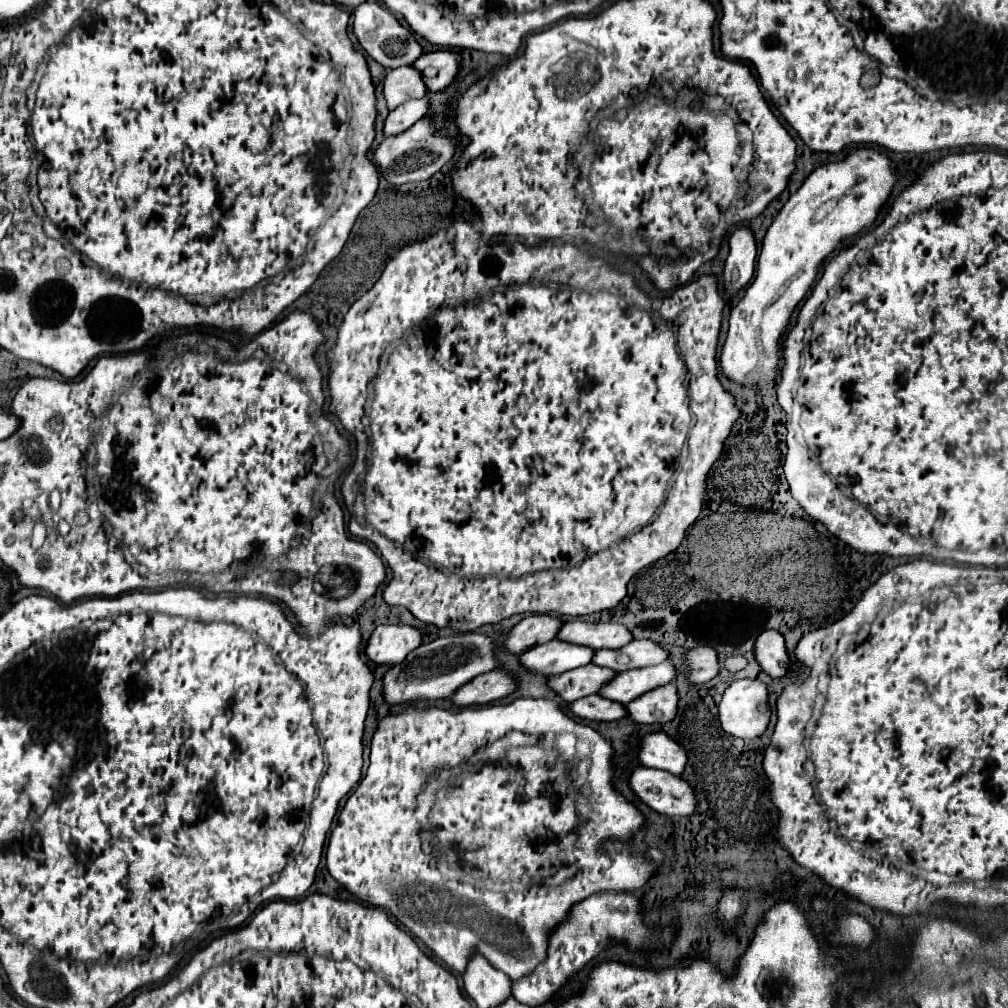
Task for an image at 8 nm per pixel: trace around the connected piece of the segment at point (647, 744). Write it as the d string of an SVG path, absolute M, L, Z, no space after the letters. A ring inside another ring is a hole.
M663 731L643 737L639 759L645 767L663 769L671 775L681 775L687 765L687 753L683 753L683 747Z

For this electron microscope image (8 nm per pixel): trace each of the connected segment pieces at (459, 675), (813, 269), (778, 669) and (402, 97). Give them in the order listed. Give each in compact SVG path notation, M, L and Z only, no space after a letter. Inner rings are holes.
M463 633L451 637L439 637L431 643L423 643L415 649L403 663L395 665L383 677L385 701L391 705L397 703L415 703L415 701L435 701L451 697L459 687L475 677L495 671L499 667L497 647L489 635L483 633Z
M853 149L843 161L833 161L815 169L805 179L801 189L791 195L791 199L785 203L785 207L781 209L781 213L777 215L777 219L773 221L773 225L769 227L763 239L763 247L757 259L753 281L745 289L745 295L739 299L739 303L731 309L729 333L721 351L721 369L729 379L741 385L759 383L759 381L775 381L779 373L777 363L781 359L781 339L783 339L785 327L789 325L793 309L809 291L817 275L817 267L821 265L821 261L825 261L833 253L839 241L859 233L861 229L865 229L877 219L879 209L887 201L889 191L895 185L895 181L897 181L897 171L891 167L891 161L887 155L871 151L871 149Z
M763 631L757 637L755 657L763 671L773 679L781 679L793 669L793 661L789 659L785 649L785 639L779 631Z
M415 67L391 69L385 77L383 95L387 99L389 111L409 99L421 99L425 97L425 93L427 93L427 87L423 83L421 73Z

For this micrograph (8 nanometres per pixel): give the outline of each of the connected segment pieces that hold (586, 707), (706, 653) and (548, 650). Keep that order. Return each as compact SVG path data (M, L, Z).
M589 695L575 703L571 703L571 711L589 721L619 721L627 717L625 705L619 705L617 701L605 699L601 695Z
M697 647L687 653L689 679L693 683L707 683L719 673L719 653L711 647Z
M553 639L549 643L543 643L525 651L523 655L519 655L519 659L521 659L521 665L525 665L533 673L559 675L583 665L589 665L593 655L595 655L593 649Z

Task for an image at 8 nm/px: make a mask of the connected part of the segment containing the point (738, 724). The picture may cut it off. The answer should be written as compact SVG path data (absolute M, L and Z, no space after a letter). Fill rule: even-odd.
M755 679L733 681L719 703L719 721L725 733L739 739L761 737L769 725L769 687Z

